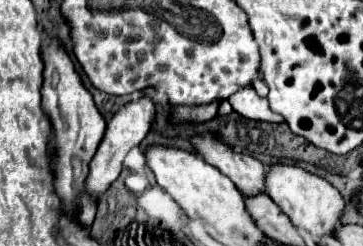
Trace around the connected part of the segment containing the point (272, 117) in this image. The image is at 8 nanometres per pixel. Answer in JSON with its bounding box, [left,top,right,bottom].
[229,85,283,122]

